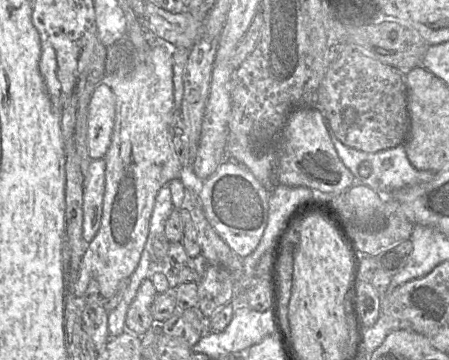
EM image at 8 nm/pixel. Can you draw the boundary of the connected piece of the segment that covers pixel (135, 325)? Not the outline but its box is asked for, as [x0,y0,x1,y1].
[125,278,157,337]

